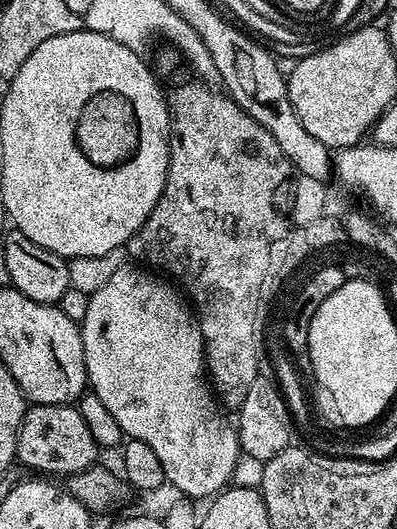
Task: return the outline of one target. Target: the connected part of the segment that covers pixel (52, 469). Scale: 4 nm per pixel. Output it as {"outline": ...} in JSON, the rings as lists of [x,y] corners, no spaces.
{"outline":[[[32,404],[25,411],[22,418],[22,426],[18,430],[18,442],[16,443],[16,460],[24,463],[26,467],[33,468],[33,473],[47,474],[52,478],[67,478],[76,472],[81,472],[93,467],[97,463],[96,455],[101,455],[102,449],[94,442],[94,434],[86,426],[79,407],[71,404]]]}

